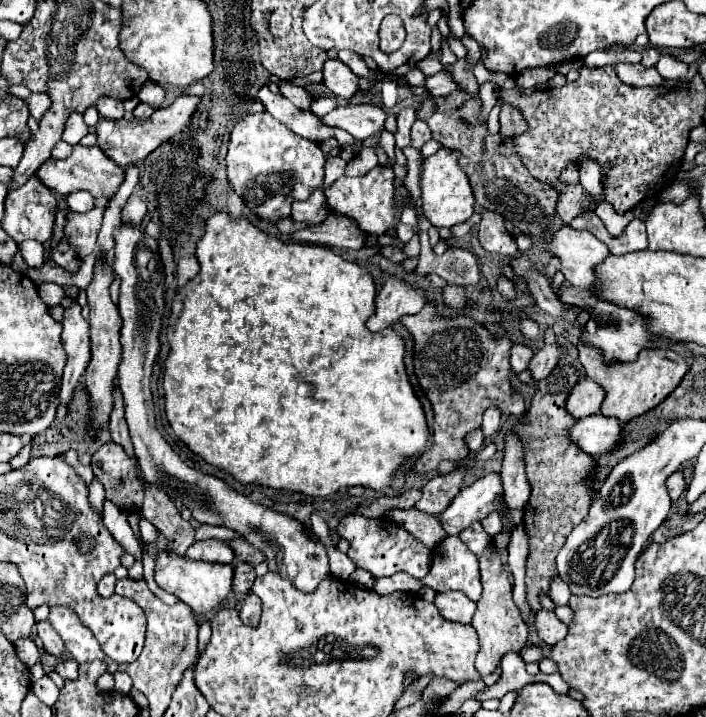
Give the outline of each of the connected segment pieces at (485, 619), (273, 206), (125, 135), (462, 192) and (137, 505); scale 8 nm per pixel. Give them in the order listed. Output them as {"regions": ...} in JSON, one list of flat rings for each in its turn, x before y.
{"regions":[[[494,545,486,549,484,555,478,557,480,561,480,575,482,575,482,597,478,601,478,609,472,619,472,627,478,631,480,639,480,653,476,657,476,669,482,673,482,677,488,677,496,671,500,665,500,659,510,651,520,651,526,645,528,639,528,627,520,617,518,607,512,601,512,583,508,577,508,571,504,567,502,555]],[[254,113,234,125,234,129,230,133,226,165,228,165,228,179,230,179,236,195,240,195,244,199,244,203,256,215,276,223,278,219,290,217,294,201,306,201,310,197,310,193,314,193,314,189,324,185,326,155,320,149,320,143,296,135,284,123,274,119,270,113]],[[182,93,180,97,176,97,176,101,166,107,166,109,156,109,148,119,100,119,96,123,96,135,98,135,98,145,106,151,106,155,110,155,110,159,114,159,120,167,126,167,130,163,138,163,140,159,148,157,154,149,158,149,162,143,166,143,168,139,180,135,192,121,196,107,200,105,202,97,198,95,186,95]],[[442,147,438,153,430,155,424,161,424,173,422,173,422,209,428,221,434,227,454,227,460,223,466,223,474,213,474,191,470,187,468,175,462,171,458,163,458,151,450,151]],[[108,441,92,455,92,471,102,481,104,489,106,489,106,499,110,499,112,503,116,503,120,509,124,509,128,513,142,509,146,485,138,477,138,461,136,461,136,457,126,455,126,451,118,443]]]}

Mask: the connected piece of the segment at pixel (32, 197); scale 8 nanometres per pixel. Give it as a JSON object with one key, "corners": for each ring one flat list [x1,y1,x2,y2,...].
{"corners":[[36,175,30,177,22,187,12,189,6,195,6,215,2,221,2,229,16,241,22,243,26,239,34,239,40,243,50,241,52,231,54,231,54,221,56,221,56,213,58,213,58,199,54,195,54,191,50,191]]}

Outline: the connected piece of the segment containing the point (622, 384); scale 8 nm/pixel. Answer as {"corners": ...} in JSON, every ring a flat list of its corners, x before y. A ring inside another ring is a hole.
{"corners":[[578,345,578,353,586,369,586,375,606,389,606,399,602,403,602,415,622,419,622,423,662,403,662,399,666,399,678,387,684,373,688,371,688,365,684,359,668,359,660,355,656,349,640,351,640,357,632,363,618,363,618,361,606,363,604,355,596,347,586,347,586,345]]}

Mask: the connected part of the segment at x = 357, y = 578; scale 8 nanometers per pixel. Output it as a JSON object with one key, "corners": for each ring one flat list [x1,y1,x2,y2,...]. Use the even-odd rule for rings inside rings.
{"corners":[[356,568,356,570,350,576,349,581,354,584,365,586,366,588,364,589,372,589,375,580,370,572,362,568]]}

